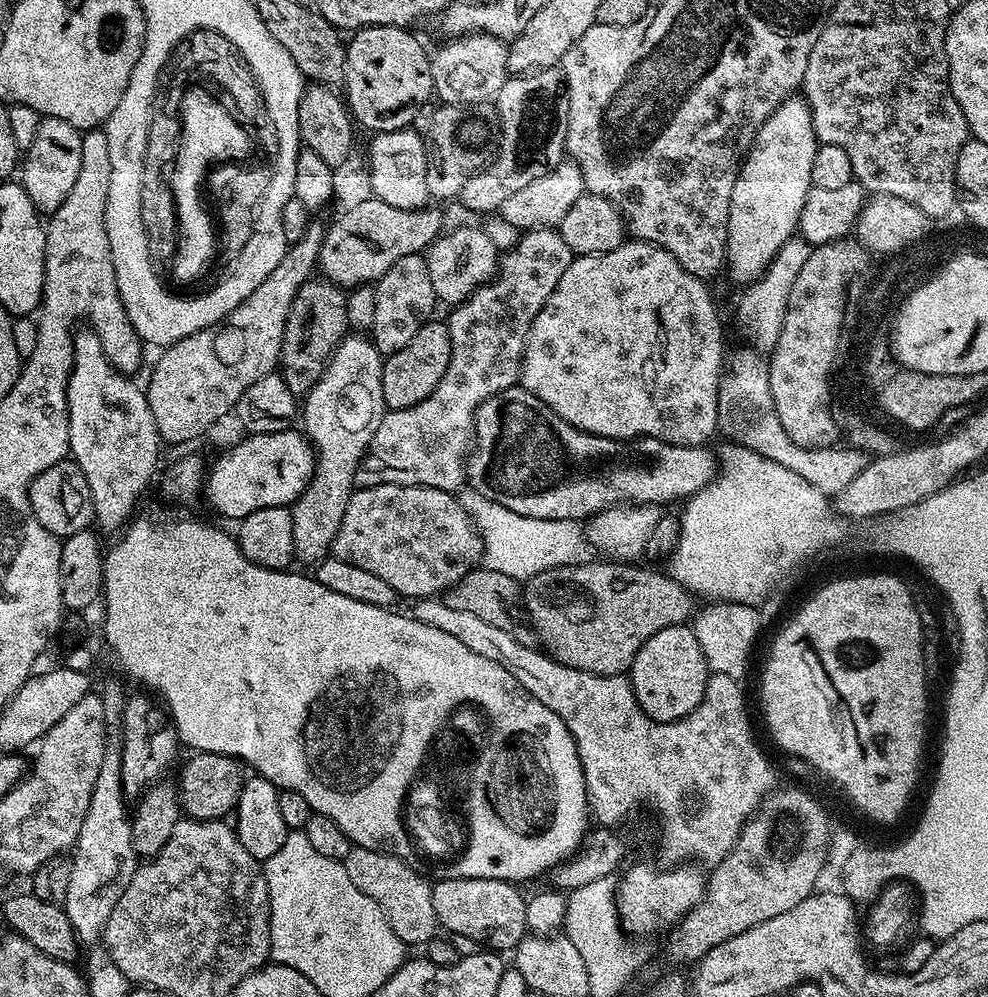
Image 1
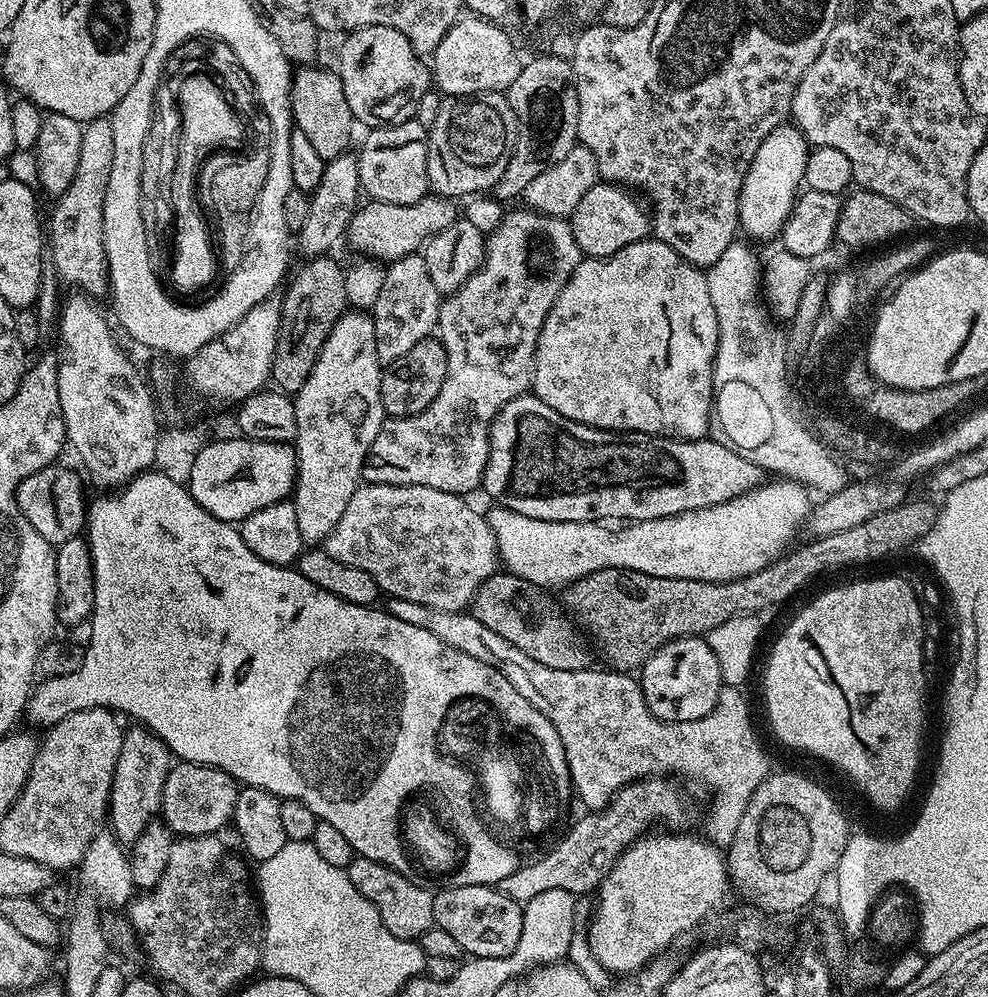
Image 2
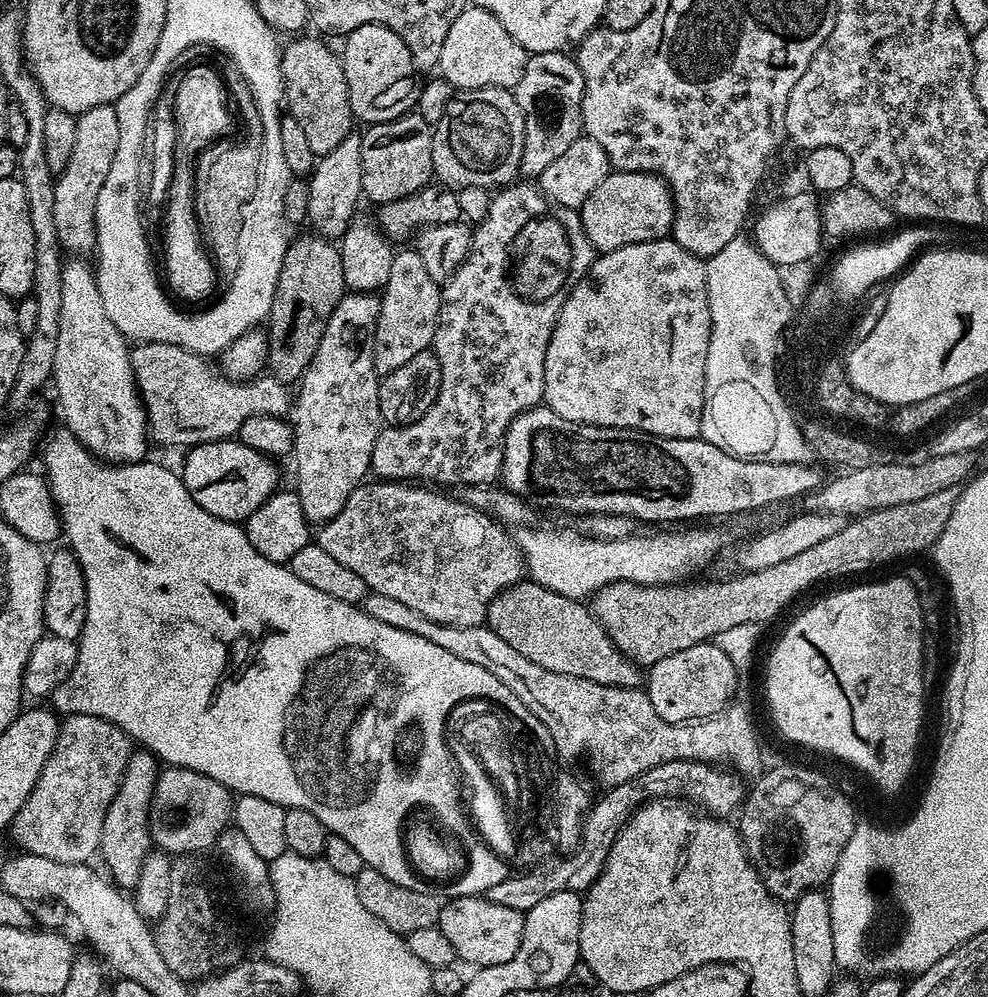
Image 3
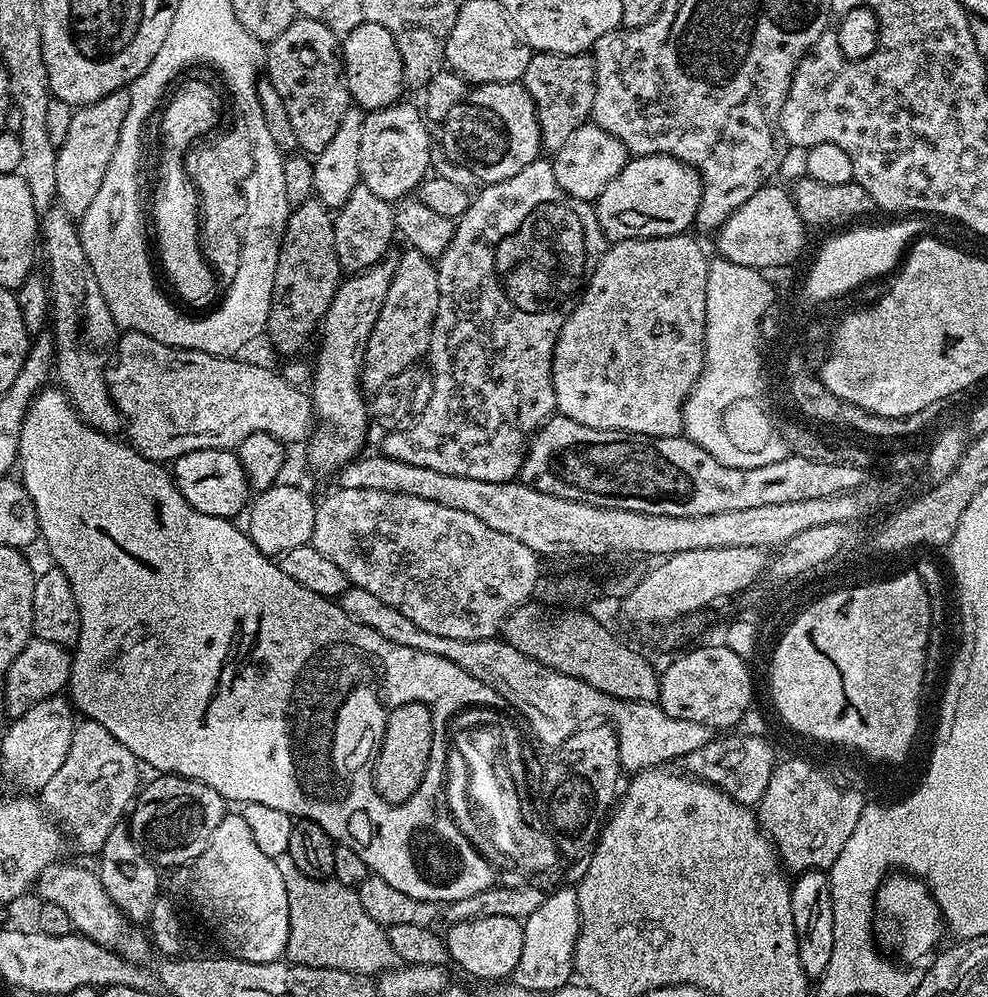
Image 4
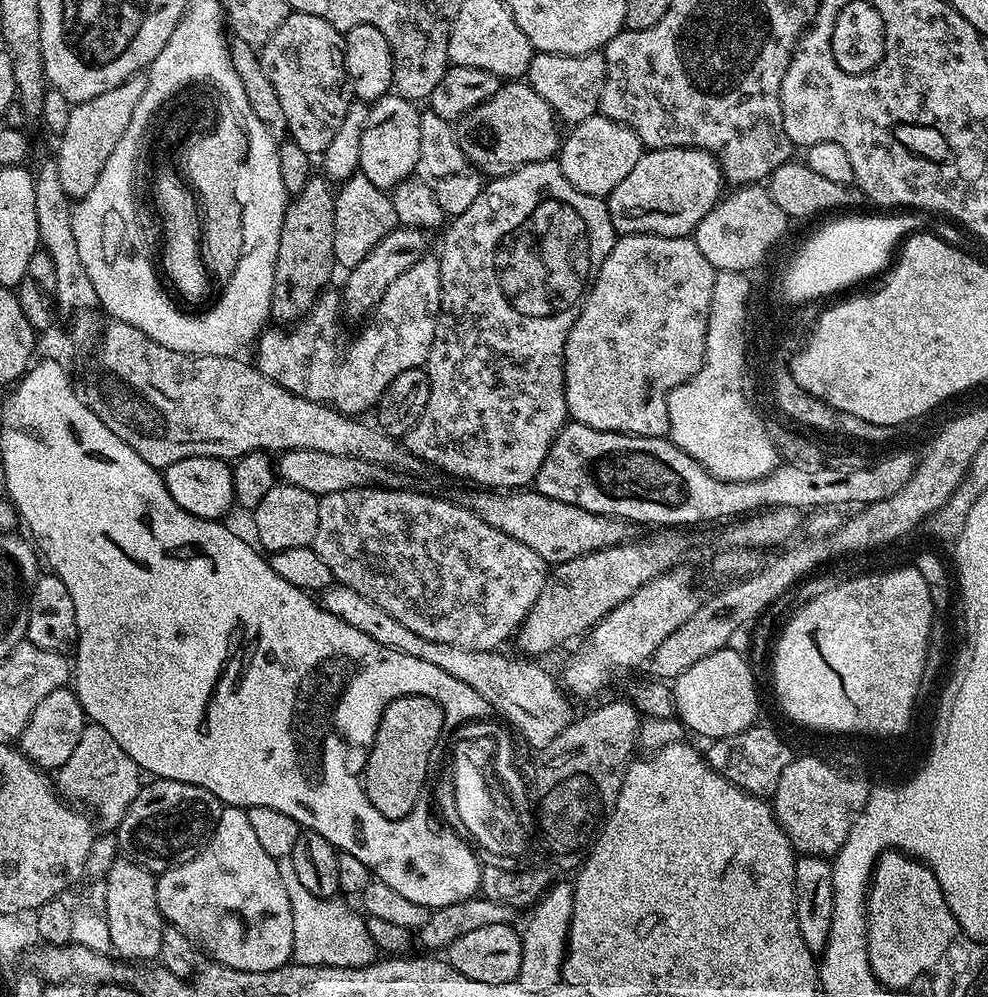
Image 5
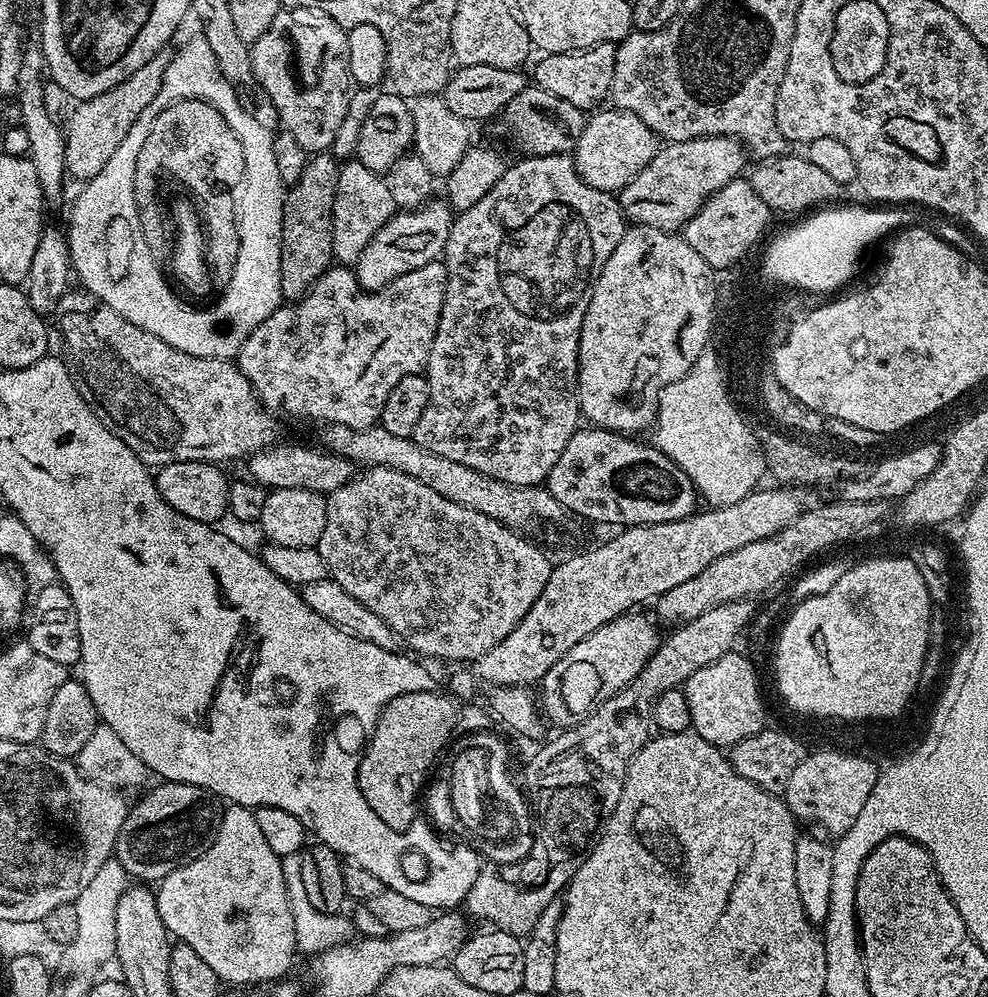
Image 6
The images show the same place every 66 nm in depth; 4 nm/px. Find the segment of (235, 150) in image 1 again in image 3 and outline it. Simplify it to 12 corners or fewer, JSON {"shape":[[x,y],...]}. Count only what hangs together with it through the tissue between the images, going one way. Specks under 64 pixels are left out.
{"shape":[[208,64],[176,88],[176,157],[164,224],[167,287],[213,295],[196,221],[197,157],[234,120]]}

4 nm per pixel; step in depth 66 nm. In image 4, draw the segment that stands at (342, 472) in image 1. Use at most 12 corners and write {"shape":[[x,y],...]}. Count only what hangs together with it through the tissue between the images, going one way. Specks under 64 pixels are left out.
{"shape":[[397,257],[341,279],[310,372],[309,462],[339,473],[368,436],[364,355]]}

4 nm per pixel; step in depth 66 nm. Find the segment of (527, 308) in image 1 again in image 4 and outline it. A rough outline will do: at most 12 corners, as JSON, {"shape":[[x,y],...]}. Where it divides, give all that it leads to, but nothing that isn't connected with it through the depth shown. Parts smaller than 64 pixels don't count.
{"shape":[[547,159],[436,264],[430,406],[382,452],[510,484],[606,241]]}

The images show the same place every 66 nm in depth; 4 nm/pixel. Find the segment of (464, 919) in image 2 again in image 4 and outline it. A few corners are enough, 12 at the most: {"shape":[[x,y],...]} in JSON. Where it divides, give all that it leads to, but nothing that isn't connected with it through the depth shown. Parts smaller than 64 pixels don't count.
{"shape":[[474,918],[446,933],[451,963],[480,980],[511,977],[524,926]]}

